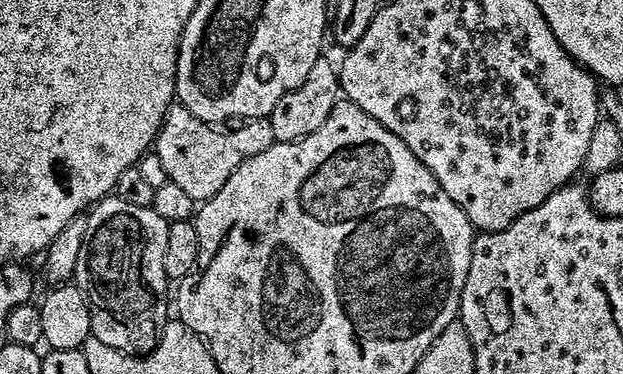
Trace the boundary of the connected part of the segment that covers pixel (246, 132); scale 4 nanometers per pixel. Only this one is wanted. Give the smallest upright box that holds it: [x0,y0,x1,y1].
[154,107,276,199]

